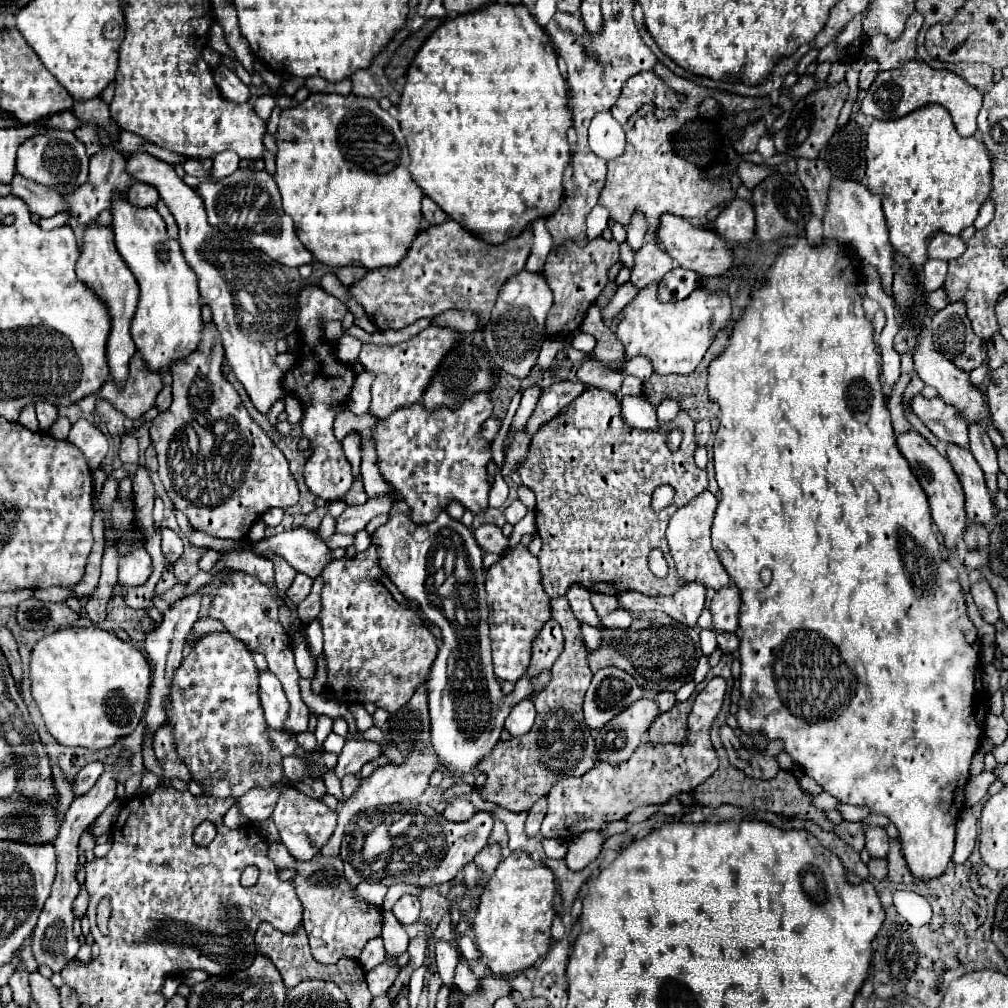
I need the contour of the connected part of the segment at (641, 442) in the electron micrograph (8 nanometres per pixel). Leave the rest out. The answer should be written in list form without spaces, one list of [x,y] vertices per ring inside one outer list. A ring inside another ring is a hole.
[[[587,388],[581,396],[577,396],[565,410],[561,410],[553,420],[549,420],[547,424],[543,424],[539,428],[539,432],[533,436],[531,444],[529,444],[529,450],[527,450],[527,458],[525,462],[521,462],[521,466],[517,466],[517,472],[523,480],[525,486],[529,486],[535,496],[537,496],[537,506],[535,506],[535,514],[537,514],[537,532],[543,540],[543,548],[539,552],[539,566],[541,566],[541,586],[545,590],[545,594],[549,594],[549,598],[557,598],[557,596],[565,596],[567,588],[571,584],[579,584],[591,592],[601,592],[601,594],[617,594],[617,592],[625,592],[625,590],[637,590],[637,592],[645,592],[645,594],[653,594],[653,596],[669,596],[669,594],[675,594],[677,588],[679,588],[679,582],[677,582],[677,572],[675,572],[675,564],[673,564],[673,558],[669,554],[669,548],[667,548],[667,538],[665,538],[665,530],[667,530],[667,522],[669,518],[683,506],[687,504],[689,500],[693,500],[695,496],[699,496],[701,492],[707,490],[707,472],[705,470],[699,470],[693,462],[693,452],[697,448],[695,444],[695,438],[693,438],[693,426],[695,422],[687,416],[685,410],[679,412],[679,416],[671,422],[671,424],[665,424],[661,426],[659,432],[655,430],[639,430],[639,428],[631,428],[627,426],[623,420],[621,420],[621,412],[619,412],[619,400],[615,394],[609,394],[605,390],[593,390],[593,388]],[[673,428],[679,428],[683,432],[683,440],[681,440],[681,446],[677,452],[671,452],[669,446],[667,446],[667,440],[663,438],[663,432],[667,430],[673,430]],[[661,484],[669,484],[675,488],[675,500],[669,508],[661,510],[661,512],[653,512],[651,510],[651,494],[657,486]],[[659,548],[669,564],[669,572],[665,578],[657,578],[651,570],[649,570],[649,554],[651,550]]]

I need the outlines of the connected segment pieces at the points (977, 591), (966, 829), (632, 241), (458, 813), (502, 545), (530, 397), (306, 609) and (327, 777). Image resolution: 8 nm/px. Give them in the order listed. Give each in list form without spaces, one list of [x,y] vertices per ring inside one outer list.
[[[981,580],[981,582],[973,584],[971,586],[971,594],[973,594],[973,602],[975,602],[979,614],[983,616],[983,620],[994,625],[999,619],[999,610],[997,594],[993,594],[993,588],[989,586],[989,582]]]
[[[967,808],[961,812],[957,820],[957,838],[955,838],[955,852],[953,852],[955,864],[961,864],[971,856],[975,848],[975,840],[977,840],[977,820]]]
[[[639,214],[633,216],[627,226],[627,244],[631,246],[631,250],[639,250],[639,246],[645,242],[645,234],[647,234],[645,218],[641,218]]]
[[[453,798],[447,804],[447,808],[443,810],[443,816],[447,820],[451,820],[451,822],[465,822],[473,814],[475,814],[475,806],[469,800],[465,800],[465,798]]]
[[[481,524],[475,530],[475,540],[483,552],[491,552],[491,554],[499,554],[499,556],[507,552],[507,544],[509,544],[509,538],[501,532],[501,528],[497,528],[493,524]]]
[[[531,386],[523,392],[523,398],[521,398],[521,404],[513,416],[513,422],[511,422],[511,428],[513,428],[513,434],[517,434],[517,430],[523,430],[525,422],[529,420],[535,404],[537,404],[537,398],[539,398],[541,390],[537,386]]]
[[[321,575],[314,579],[314,583],[309,596],[297,607],[298,616],[301,622],[310,622],[317,619],[319,610],[321,610],[321,590],[323,579]]]
[[[327,771],[324,775],[323,781],[325,783],[327,793],[334,795],[339,802],[345,802],[343,799],[341,780],[337,778],[333,771]]]

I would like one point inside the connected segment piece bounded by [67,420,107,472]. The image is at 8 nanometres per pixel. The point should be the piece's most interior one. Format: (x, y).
(84, 435)

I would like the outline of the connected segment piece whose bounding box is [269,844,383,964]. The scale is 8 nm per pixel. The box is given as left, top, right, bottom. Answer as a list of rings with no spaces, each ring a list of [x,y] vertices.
[[[283,844],[281,856],[279,852],[269,850],[269,858],[279,870],[295,870],[291,882],[295,884],[297,898],[303,906],[303,928],[309,936],[313,958],[317,958],[317,962],[335,964],[341,956],[357,960],[365,942],[381,936],[381,910],[375,908],[373,912],[373,906],[353,894],[353,886],[343,876],[341,858],[323,858],[317,854],[317,858],[311,858],[309,862],[297,862]]]

